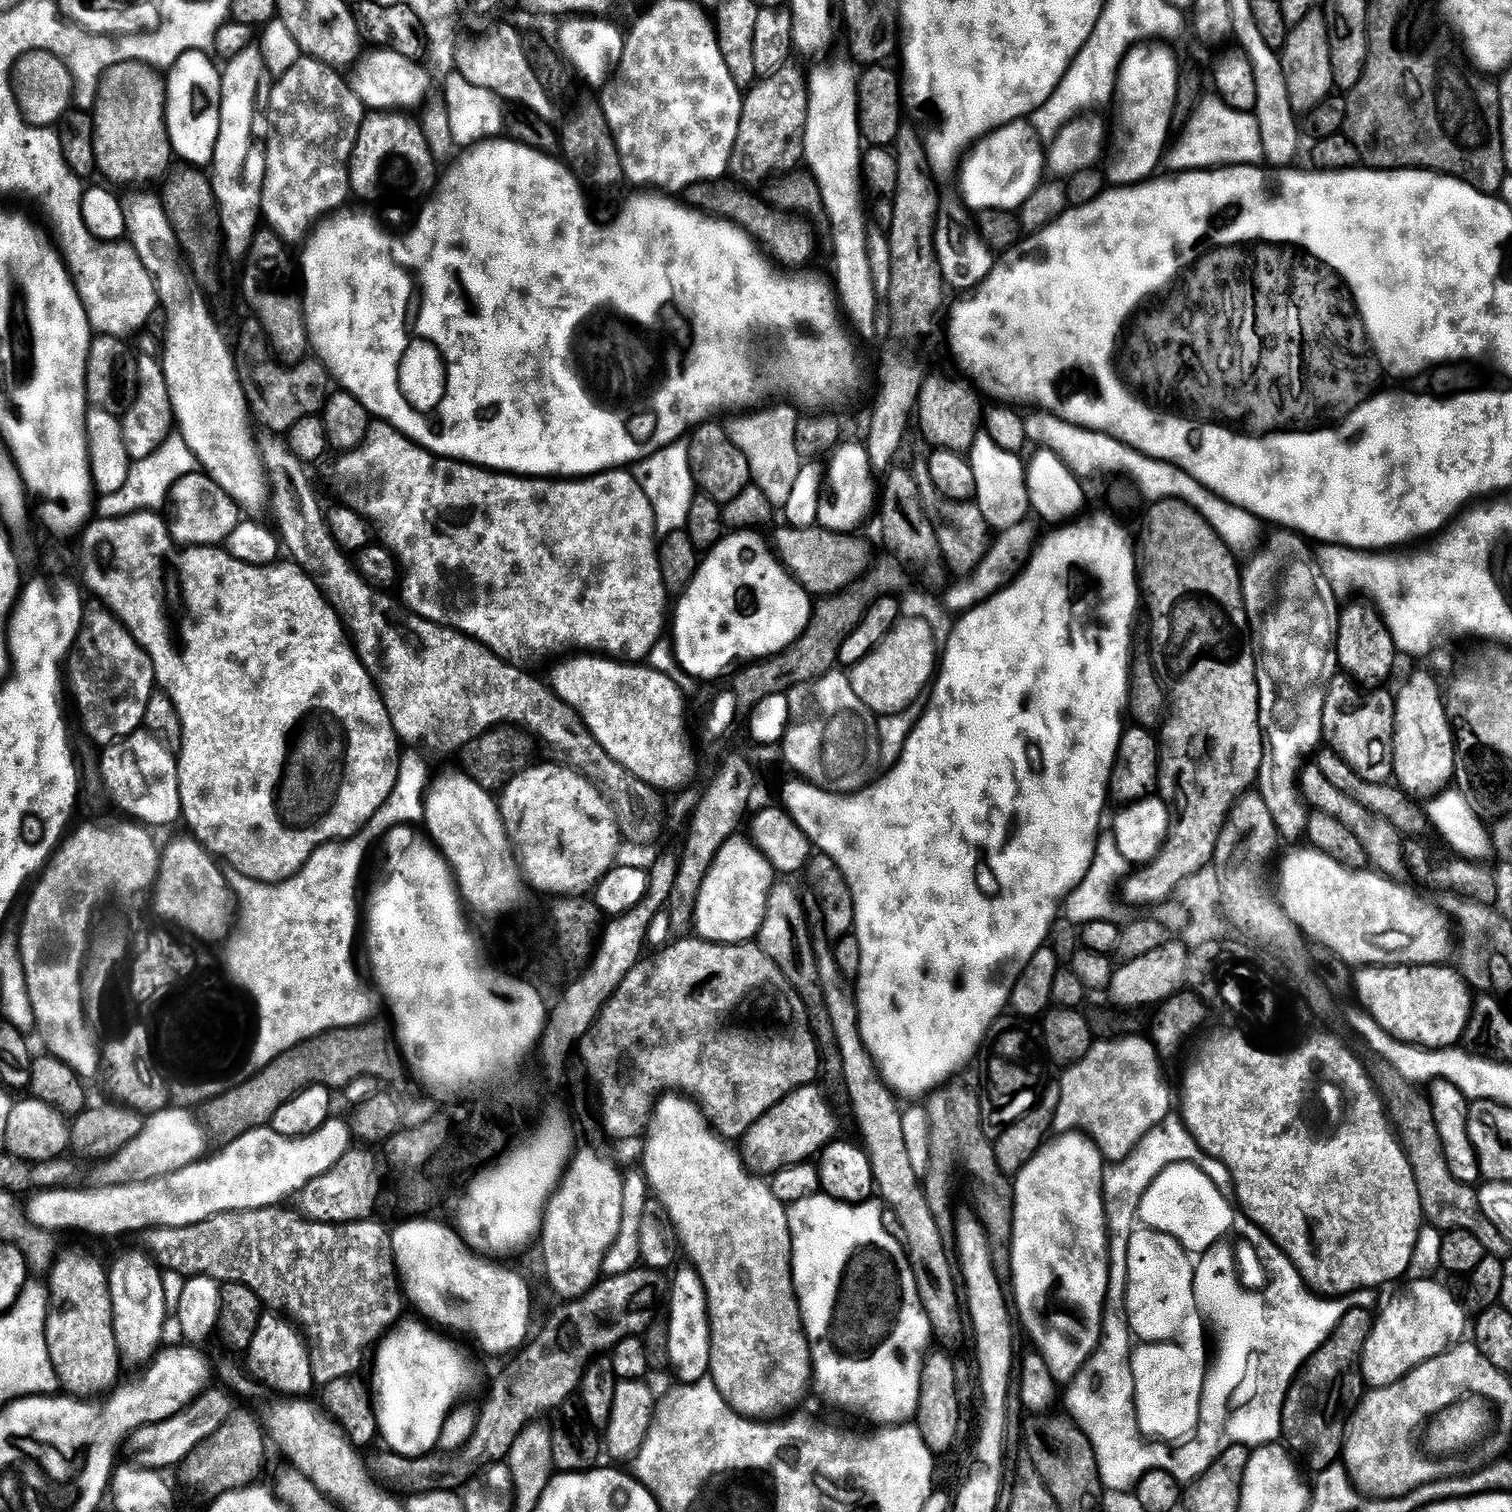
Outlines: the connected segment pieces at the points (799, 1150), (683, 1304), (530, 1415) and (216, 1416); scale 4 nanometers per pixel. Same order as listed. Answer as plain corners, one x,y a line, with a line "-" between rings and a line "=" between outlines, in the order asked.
819,1085
800,1087
767,1111
742,1138
745,1157
766,1176
811,1161
833,1143
838,1132
836,1116
=
683,1266
670,1284
670,1314
667,1322
669,1335
670,1368
680,1384
696,1384
707,1379
710,1364
710,1326
708,1299
700,1275
690,1266
=
637,1266
626,1274
604,1276
585,1296
577,1300
561,1303
561,1308
549,1318
540,1333
535,1333
519,1351
515,1353
513,1364
508,1364
496,1376
492,1389
488,1392
488,1401
484,1409
479,1409
476,1418
476,1429
472,1437
456,1452
429,1454
427,1456
400,1456
397,1452
389,1451
388,1456
380,1460
380,1472
388,1480
408,1488
411,1493
430,1491
456,1492
463,1489
469,1481
475,1480
485,1468
491,1464
507,1461
510,1446
529,1427
531,1420
539,1416
555,1413
561,1406
569,1403
577,1395
580,1383
584,1377
586,1366
595,1356
611,1353
613,1346
631,1336
643,1337
644,1331
658,1319
656,1312
660,1308
659,1296
666,1292
666,1280
659,1271
645,1270
=
207,1389
178,1415
160,1423
148,1424
132,1433
126,1442
126,1450
134,1455
134,1462
142,1468
165,1470
174,1465
181,1465
190,1453
203,1441
215,1434
234,1411
233,1399
223,1390

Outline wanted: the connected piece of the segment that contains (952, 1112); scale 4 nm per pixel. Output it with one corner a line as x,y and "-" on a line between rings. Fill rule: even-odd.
952,1078
946,1084
936,1089
927,1097
928,1117
926,1123
932,1132
932,1159
928,1161
926,1179
923,1181
924,1193
930,1202
930,1211
934,1214
934,1222
938,1222
938,1234
942,1234
942,1242
949,1250
956,1247
956,1218
952,1208
952,1175
956,1172
956,1155
960,1148
964,1151
964,1164
970,1175
976,1179
976,1204
978,1216
983,1221
988,1232
988,1240
992,1247
993,1265
997,1274
1007,1277
1012,1271
1009,1259
1012,1243
1012,1219
1014,1218
1014,1184
1004,1175
998,1162
992,1164
994,1152
988,1152
993,1145
990,1136
984,1133
980,1125
982,1113
982,1096
964,1080
-
928,1175
928,1176
927,1176
-
980,1207
980,1208
979,1208

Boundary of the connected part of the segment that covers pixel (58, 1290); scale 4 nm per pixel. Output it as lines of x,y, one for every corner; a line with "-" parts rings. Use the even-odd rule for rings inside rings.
61,1251
47,1273
46,1283
46,1346
50,1350
50,1362
56,1367
61,1389
77,1398
100,1398
111,1393
121,1379
122,1361
114,1336
108,1268
84,1252

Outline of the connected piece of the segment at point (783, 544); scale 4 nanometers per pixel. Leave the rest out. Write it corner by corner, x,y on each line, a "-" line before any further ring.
819,526
783,527
770,536
770,544
776,553
776,559
813,597
834,596
837,592
851,589
853,582
864,575
874,559
874,553
868,549
867,542
858,540
857,535
827,532
825,528

